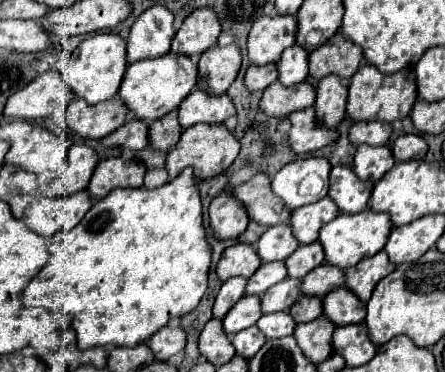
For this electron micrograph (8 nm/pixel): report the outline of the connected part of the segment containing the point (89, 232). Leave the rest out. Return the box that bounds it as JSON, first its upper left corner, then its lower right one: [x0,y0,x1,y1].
[22,169,210,351]

